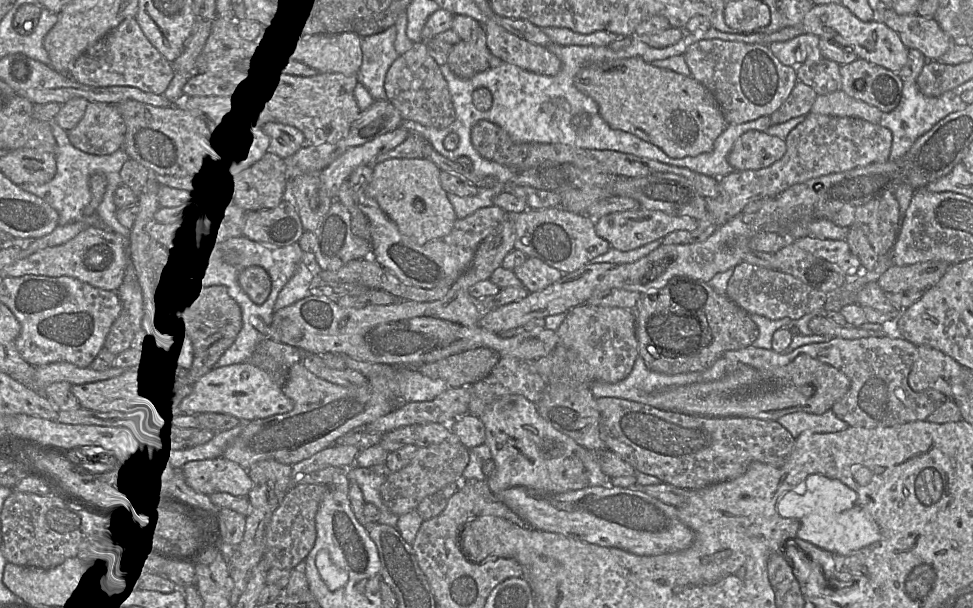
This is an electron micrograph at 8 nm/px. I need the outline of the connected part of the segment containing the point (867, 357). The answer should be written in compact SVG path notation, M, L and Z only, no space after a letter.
M899 336L852 340L832 338L829 341L804 344L788 354L780 354L773 349L749 346L739 350L727 351L722 357L757 369L770 370L789 364L800 354L807 354L828 364L849 378L850 388L848 392L836 401L831 408L831 411L839 419L848 423L849 426L878 428L927 420L931 413L949 399L935 389L916 392L910 388L908 376L917 358L918 350L915 344Z

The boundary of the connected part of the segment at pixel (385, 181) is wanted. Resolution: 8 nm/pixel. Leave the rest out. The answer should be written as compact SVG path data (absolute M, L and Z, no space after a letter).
M396 158L386 160L373 167L373 175L367 188L367 195L377 201L380 208L393 220L402 234L417 244L439 239L451 232L457 220L455 210L447 192L440 183L441 170L425 158Z

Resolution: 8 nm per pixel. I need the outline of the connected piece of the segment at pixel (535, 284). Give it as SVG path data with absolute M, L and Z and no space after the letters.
M528 257L526 261L514 270L523 286L531 293L543 290L558 281L564 274L535 257Z

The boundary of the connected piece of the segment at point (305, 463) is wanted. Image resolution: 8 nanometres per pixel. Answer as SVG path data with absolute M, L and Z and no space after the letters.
M331 445L312 456L292 465L291 487L300 484L299 478L304 474L332 466L350 468L360 450L352 445Z

